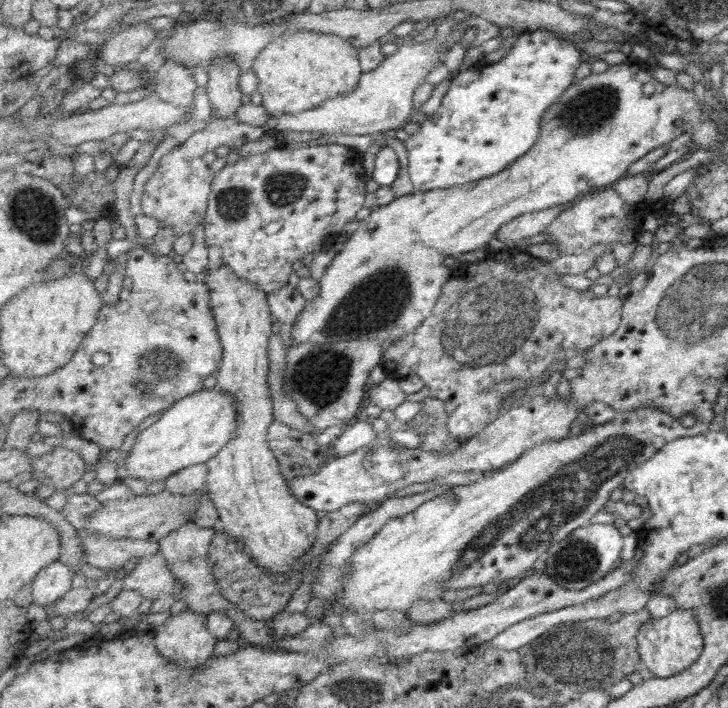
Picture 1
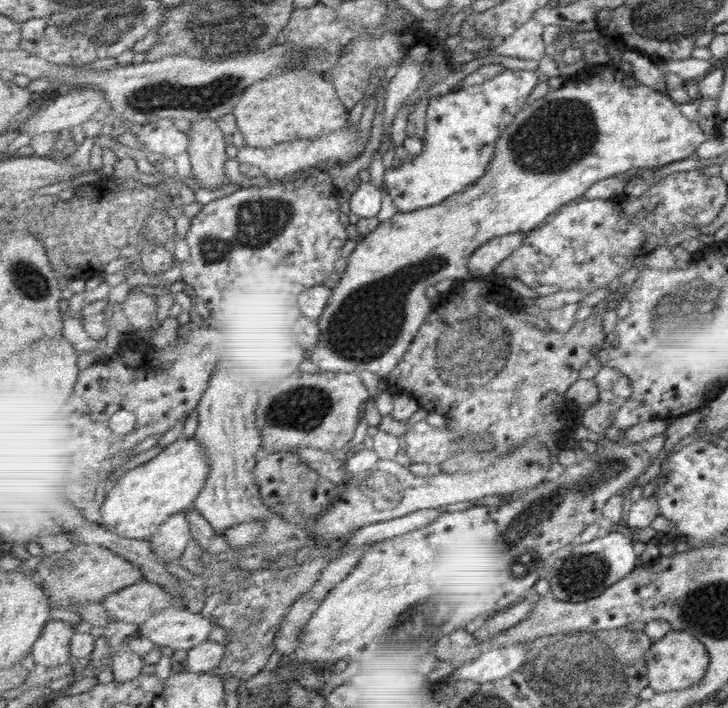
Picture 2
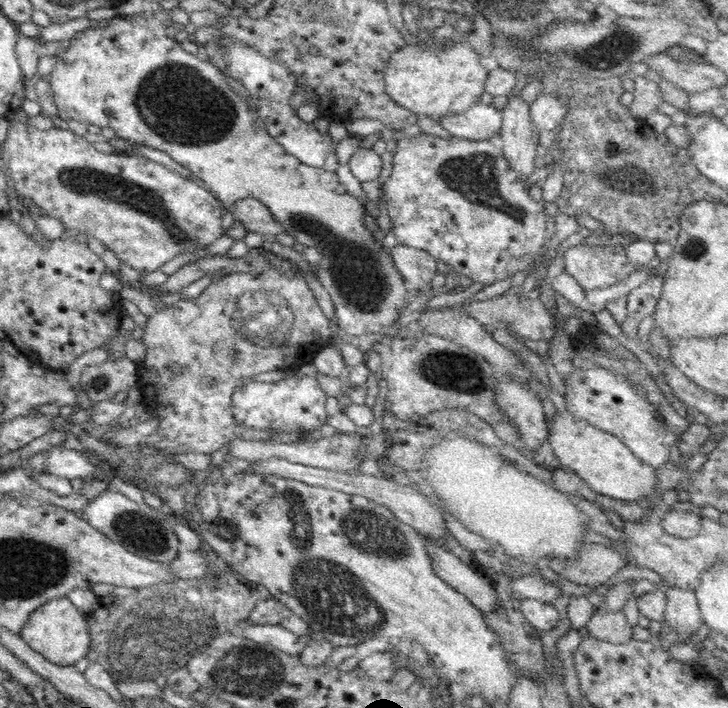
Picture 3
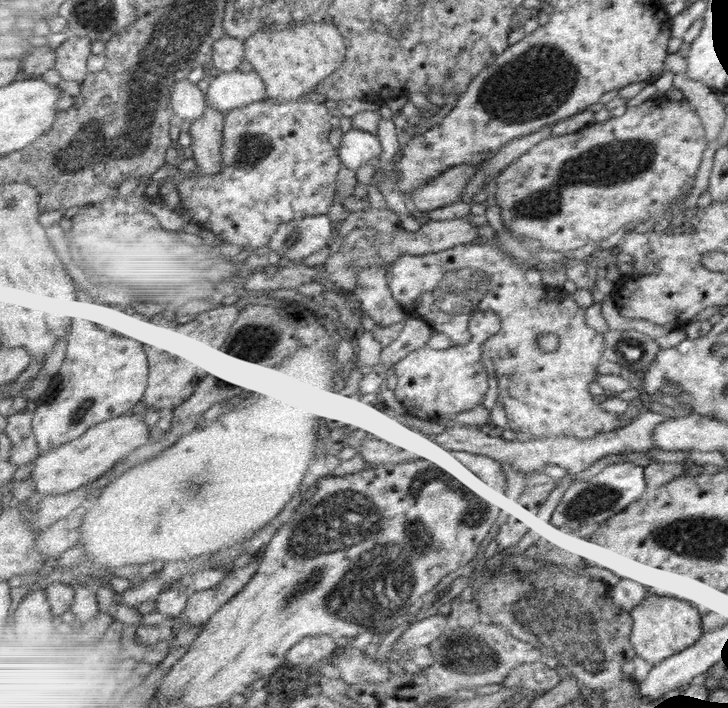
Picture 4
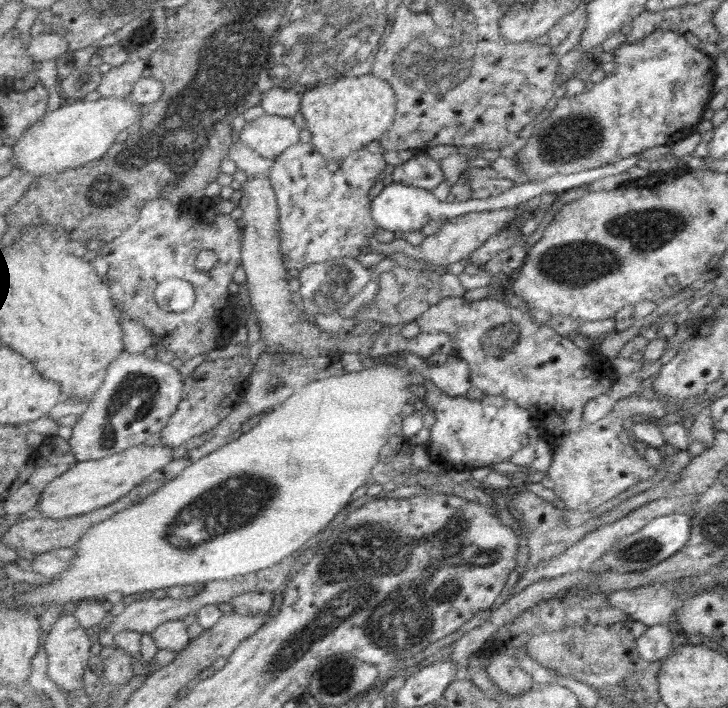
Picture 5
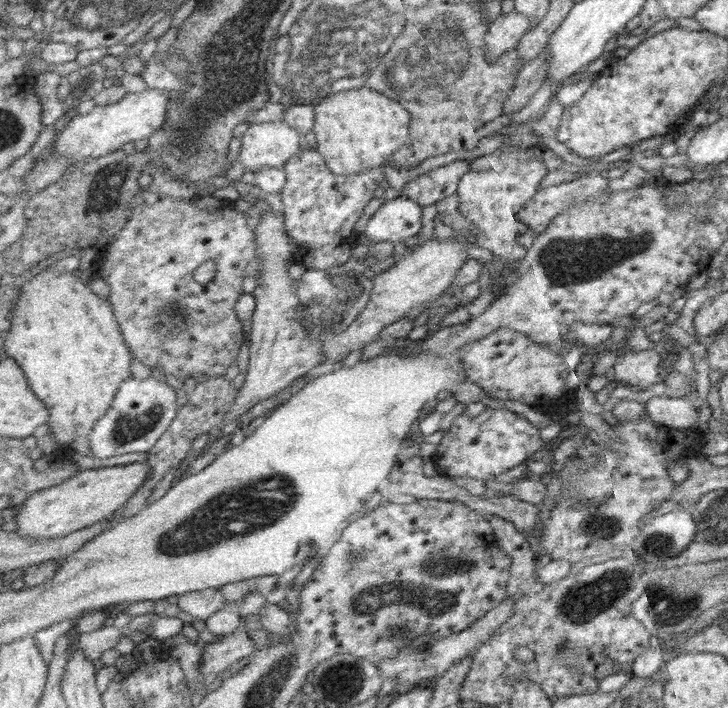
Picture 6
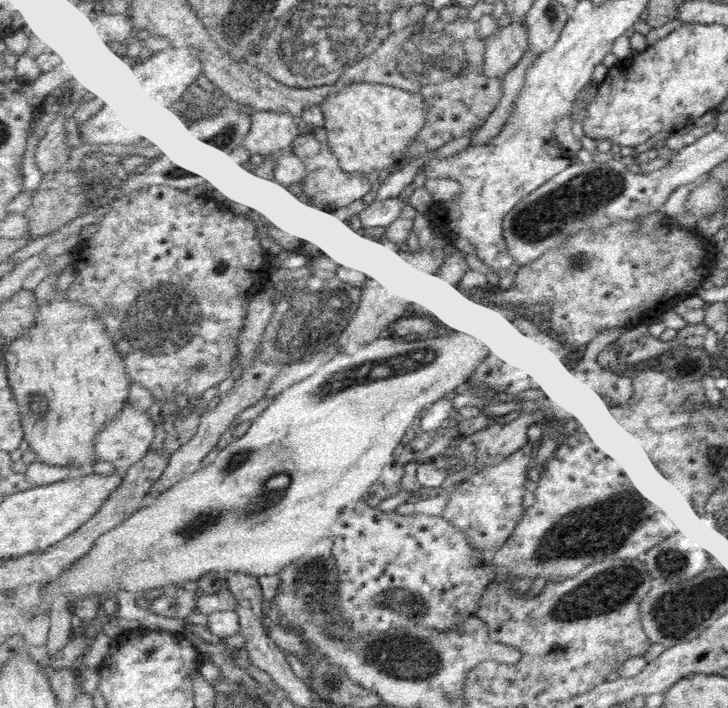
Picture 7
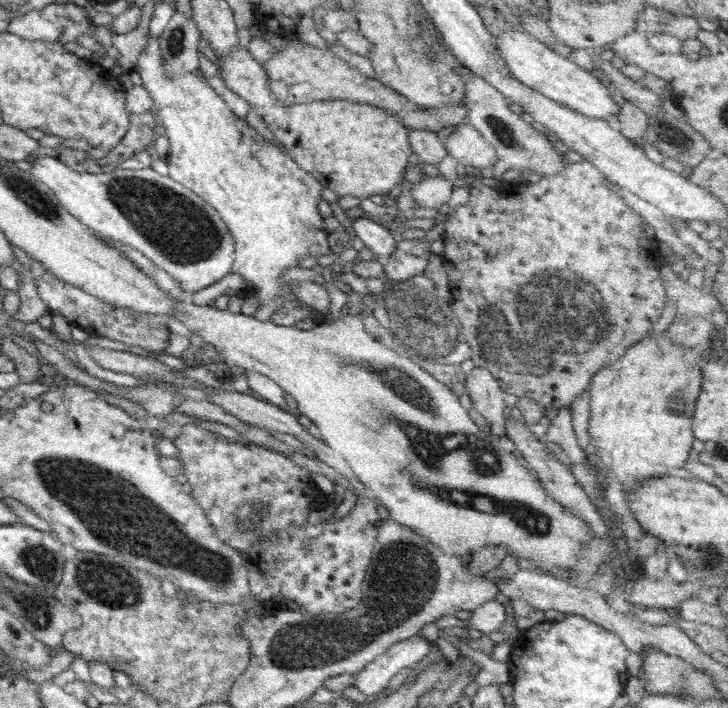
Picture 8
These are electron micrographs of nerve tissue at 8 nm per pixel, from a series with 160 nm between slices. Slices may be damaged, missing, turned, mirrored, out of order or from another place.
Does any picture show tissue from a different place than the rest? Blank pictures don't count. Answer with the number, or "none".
none

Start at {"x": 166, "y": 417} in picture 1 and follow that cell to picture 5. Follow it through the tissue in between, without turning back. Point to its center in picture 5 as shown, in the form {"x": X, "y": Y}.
{"x": 88, "y": 487}

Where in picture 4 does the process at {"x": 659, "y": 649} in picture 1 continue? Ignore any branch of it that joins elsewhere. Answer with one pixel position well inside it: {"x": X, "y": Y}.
{"x": 663, "y": 626}

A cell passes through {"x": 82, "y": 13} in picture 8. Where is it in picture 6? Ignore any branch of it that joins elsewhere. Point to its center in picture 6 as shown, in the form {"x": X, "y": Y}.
{"x": 723, "y": 15}

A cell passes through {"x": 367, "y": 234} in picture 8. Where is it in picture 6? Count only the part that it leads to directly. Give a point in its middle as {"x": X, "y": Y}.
{"x": 397, "y": 220}

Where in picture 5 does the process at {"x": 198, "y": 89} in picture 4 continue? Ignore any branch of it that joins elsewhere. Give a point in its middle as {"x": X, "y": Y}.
{"x": 248, "y": 160}

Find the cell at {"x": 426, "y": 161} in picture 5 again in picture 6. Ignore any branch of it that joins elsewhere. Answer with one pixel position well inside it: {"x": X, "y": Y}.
{"x": 440, "y": 184}

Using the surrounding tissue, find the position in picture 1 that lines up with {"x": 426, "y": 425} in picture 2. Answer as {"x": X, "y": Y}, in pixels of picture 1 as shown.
{"x": 438, "y": 400}

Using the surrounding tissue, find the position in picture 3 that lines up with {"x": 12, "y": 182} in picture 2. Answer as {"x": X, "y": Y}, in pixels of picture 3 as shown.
{"x": 723, "y": 138}

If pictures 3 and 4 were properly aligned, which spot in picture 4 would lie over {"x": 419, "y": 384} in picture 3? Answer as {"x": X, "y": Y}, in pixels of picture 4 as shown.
{"x": 299, "y": 352}

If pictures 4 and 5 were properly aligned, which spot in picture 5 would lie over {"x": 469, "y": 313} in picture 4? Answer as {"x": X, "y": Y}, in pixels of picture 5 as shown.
{"x": 502, "y": 362}

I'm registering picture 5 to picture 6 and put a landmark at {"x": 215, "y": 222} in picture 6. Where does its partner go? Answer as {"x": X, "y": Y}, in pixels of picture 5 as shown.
{"x": 212, "y": 215}

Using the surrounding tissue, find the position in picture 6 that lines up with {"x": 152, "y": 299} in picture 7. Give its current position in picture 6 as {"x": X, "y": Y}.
{"x": 160, "y": 300}

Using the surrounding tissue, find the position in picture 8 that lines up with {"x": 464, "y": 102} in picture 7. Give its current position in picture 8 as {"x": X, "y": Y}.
{"x": 269, "y": 109}

